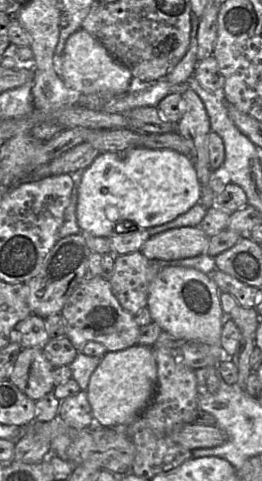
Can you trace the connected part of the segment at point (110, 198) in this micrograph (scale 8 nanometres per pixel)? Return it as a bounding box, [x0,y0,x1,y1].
[76,147,200,238]

